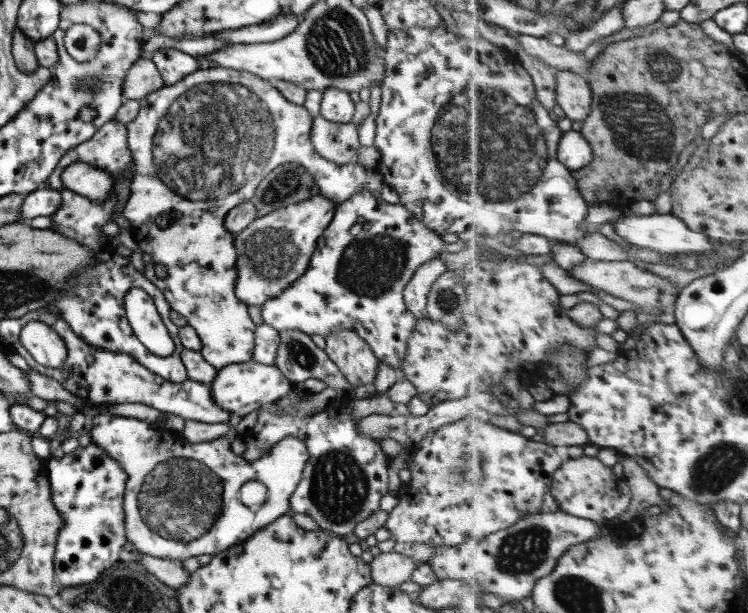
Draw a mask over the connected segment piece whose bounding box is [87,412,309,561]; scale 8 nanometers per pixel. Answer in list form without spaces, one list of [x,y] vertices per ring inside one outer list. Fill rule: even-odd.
[[[109,412],[98,413],[92,420],[92,428],[87,434],[89,442],[99,445],[109,457],[119,461],[121,469],[127,474],[123,492],[123,523],[125,539],[135,547],[139,554],[157,558],[185,560],[201,554],[217,555],[233,545],[245,542],[253,532],[265,528],[279,516],[289,510],[289,496],[300,482],[303,466],[309,453],[301,440],[293,436],[270,445],[270,449],[261,457],[247,462],[242,455],[235,455],[230,449],[230,438],[219,436],[209,442],[187,442],[165,428],[153,428],[143,420],[112,415]],[[245,482],[259,482],[266,488],[265,502],[255,508],[247,508],[239,502],[238,490]]]

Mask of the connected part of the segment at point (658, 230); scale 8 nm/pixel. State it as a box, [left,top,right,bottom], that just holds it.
[611,212,714,256]

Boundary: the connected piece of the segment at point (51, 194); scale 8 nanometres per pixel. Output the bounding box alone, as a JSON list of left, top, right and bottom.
[18,188,60,222]

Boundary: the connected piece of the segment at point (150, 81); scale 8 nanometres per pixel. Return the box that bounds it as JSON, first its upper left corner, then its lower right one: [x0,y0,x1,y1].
[121,56,163,101]

